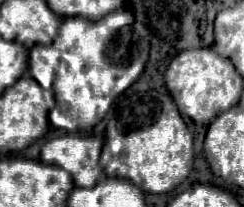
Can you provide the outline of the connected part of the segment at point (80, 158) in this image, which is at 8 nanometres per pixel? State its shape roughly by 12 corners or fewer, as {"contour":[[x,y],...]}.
{"contour":[[57,137],[41,161],[71,173],[77,187],[101,175],[101,137]]}

